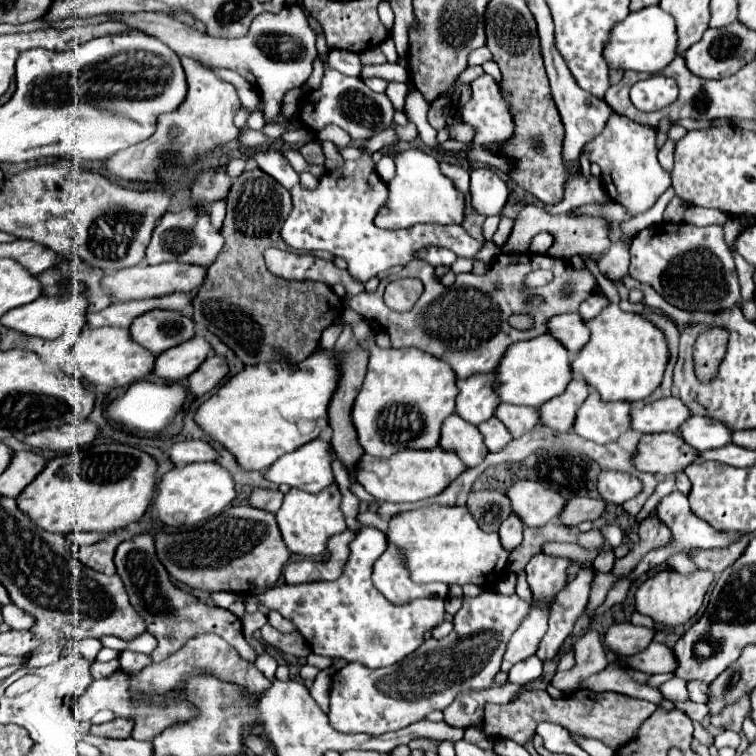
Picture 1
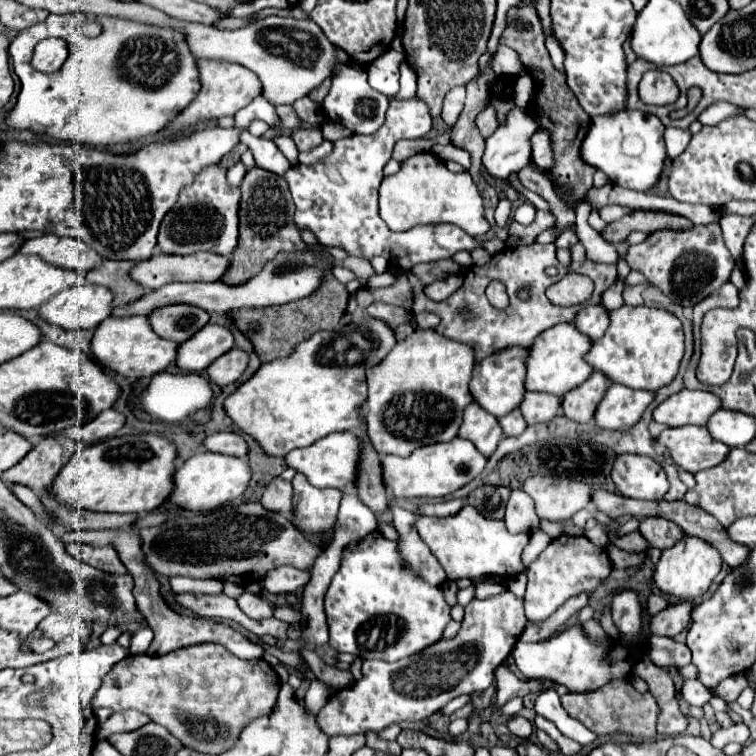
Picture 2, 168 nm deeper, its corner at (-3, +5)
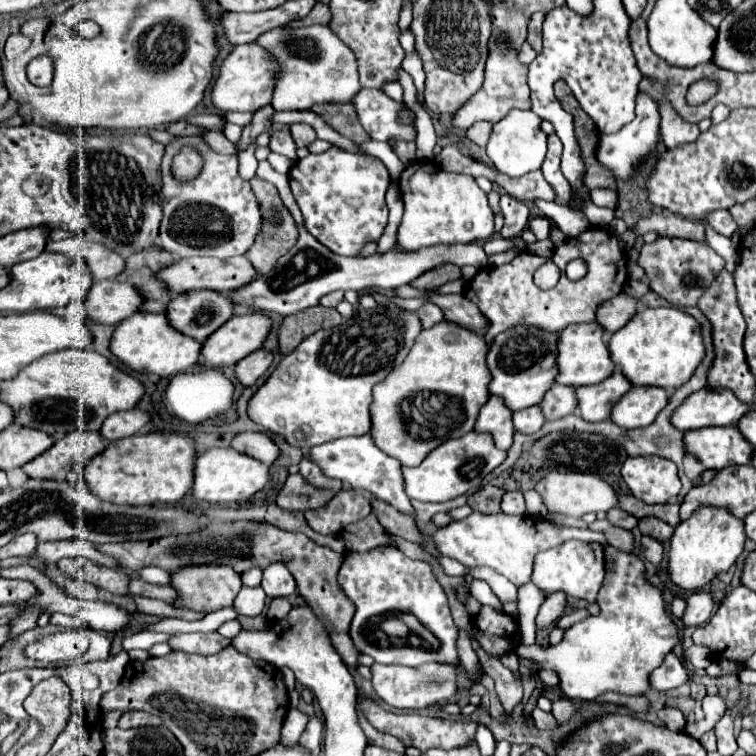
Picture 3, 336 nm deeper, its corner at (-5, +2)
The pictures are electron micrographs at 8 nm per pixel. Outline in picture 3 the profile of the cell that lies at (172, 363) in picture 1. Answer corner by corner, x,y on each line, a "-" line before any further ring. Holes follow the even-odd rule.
249,312
245,316
231,318
231,322
223,324
203,344
201,356
205,358
205,366
235,366
251,352
263,348
271,324
273,320
265,312

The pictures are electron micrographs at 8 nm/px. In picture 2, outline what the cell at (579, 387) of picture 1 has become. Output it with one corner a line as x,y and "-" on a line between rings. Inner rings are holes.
593,371
591,377
585,383
571,389
561,399
563,415
567,419
575,421
575,423
589,423
593,419
595,407
601,401
607,387
609,387
607,377
603,373
599,373
599,371

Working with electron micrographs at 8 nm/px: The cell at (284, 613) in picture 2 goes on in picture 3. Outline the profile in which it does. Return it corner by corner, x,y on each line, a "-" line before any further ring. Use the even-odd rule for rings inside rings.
273,598
273,600
269,602
269,608
267,608
267,618
269,618
271,622
281,620
281,618
287,616
289,610
291,610
291,602
289,602
287,598

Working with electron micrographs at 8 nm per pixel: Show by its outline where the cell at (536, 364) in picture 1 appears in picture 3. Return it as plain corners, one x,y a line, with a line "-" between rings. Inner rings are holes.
593,322
593,324
571,324
561,332
559,342
559,376
557,382
565,386
583,386
583,384
599,384
601,380
609,378
615,372
615,362
611,360
609,348
603,340
605,330

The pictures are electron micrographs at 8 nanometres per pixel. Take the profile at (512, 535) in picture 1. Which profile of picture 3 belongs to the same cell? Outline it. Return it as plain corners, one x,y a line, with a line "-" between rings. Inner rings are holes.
505,492
503,502
501,502
501,510
505,514
525,514
523,492

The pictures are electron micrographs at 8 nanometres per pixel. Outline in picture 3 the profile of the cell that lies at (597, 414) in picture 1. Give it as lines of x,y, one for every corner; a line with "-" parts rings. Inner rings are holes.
635,386
613,406
611,420
625,430
645,428
657,418
659,410
663,410
667,402
669,402
667,390
653,386
639,386
639,388

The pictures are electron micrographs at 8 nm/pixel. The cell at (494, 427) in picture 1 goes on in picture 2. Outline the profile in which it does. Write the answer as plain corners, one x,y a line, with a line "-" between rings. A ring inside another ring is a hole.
517,409
517,411
511,411
511,413
505,415
505,417
501,417
501,419
499,419
499,425
501,425
505,437
517,437
517,435
521,435
521,433
525,431
525,427
527,427
527,423
525,423
525,419
523,419
523,415
521,415
519,409

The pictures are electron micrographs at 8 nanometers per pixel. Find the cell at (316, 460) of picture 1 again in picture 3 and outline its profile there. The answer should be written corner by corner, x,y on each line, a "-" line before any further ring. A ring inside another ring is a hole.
369,434
333,440
333,442
315,446
313,450
309,450
309,454
327,476
339,478
341,482
351,484
351,488
355,488
359,492
361,490
369,492
375,498
389,502
391,506
395,506
401,512
413,514
413,506
405,494
405,484
403,484
403,476
401,476
401,462
397,458
385,454
383,450
379,450

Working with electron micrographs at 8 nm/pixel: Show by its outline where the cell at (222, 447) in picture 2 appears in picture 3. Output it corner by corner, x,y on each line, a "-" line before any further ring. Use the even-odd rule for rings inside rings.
245,432
245,434
239,434
231,442
231,446
235,450
243,452
243,454
249,454
249,456
261,460
267,466
271,466
279,458
279,454
281,454
279,446
265,432

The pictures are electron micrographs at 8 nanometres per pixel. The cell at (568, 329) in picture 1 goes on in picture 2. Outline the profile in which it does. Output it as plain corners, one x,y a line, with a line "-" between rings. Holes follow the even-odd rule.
587,305
577,313
577,319
573,319
573,325
589,339
599,339
609,327
609,317
601,305

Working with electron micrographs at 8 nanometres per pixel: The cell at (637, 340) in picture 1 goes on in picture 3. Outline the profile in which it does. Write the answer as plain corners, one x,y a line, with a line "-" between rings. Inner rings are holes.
643,308
609,340
609,352
615,364
633,386
659,386
677,390
683,386
703,360
705,346
701,324
681,308

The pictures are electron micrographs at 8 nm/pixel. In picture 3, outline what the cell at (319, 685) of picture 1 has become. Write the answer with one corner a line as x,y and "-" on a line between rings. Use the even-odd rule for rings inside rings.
289,710
287,716
285,716
285,722
283,722
283,728
281,728
281,744
283,746
293,746
297,744
305,724
307,724
307,716
301,712
301,710

